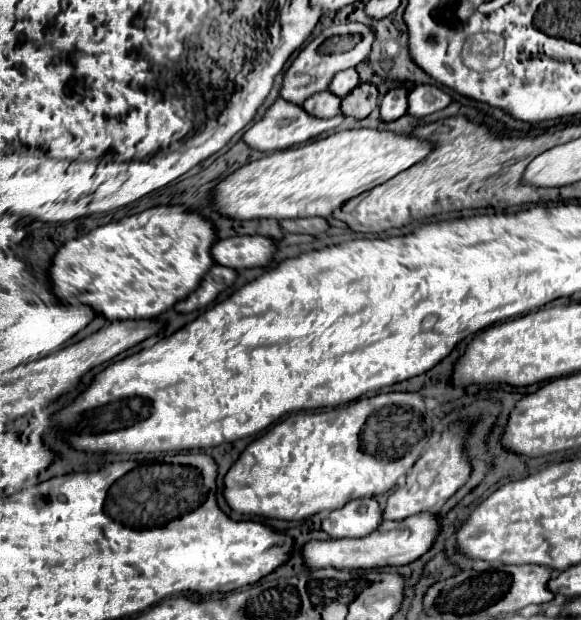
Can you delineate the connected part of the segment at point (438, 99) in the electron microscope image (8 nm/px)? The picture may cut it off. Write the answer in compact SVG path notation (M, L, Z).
M416 85L414 91L410 91L408 113L414 117L426 117L448 107L450 101L452 97L436 85Z

